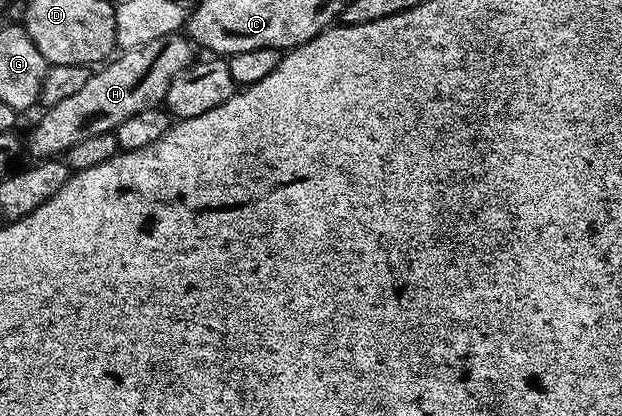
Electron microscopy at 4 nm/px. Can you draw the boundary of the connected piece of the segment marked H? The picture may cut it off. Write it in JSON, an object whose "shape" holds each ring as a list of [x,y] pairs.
{"shape":[[[183,31],[122,50],[114,59],[96,68],[89,83],[85,83],[81,91],[42,110],[39,122],[32,127],[31,134],[25,137],[26,152],[28,149],[35,161],[59,159],[66,155],[73,143],[81,143],[81,139],[114,133],[132,115],[160,108],[166,102],[169,83],[173,83],[173,79],[177,79],[185,67],[194,65],[196,60],[197,46]]]}

